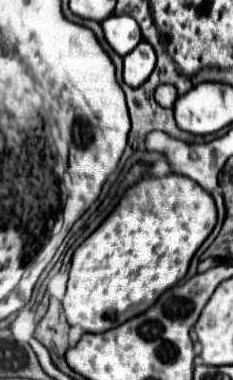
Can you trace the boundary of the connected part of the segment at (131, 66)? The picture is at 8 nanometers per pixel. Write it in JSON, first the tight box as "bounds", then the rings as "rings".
{"bounds":[124,40,156,88],"rings":[[[142,40],[128,56],[124,56],[124,82],[132,88],[138,88],[148,80],[154,66],[156,66],[154,48]]]}

